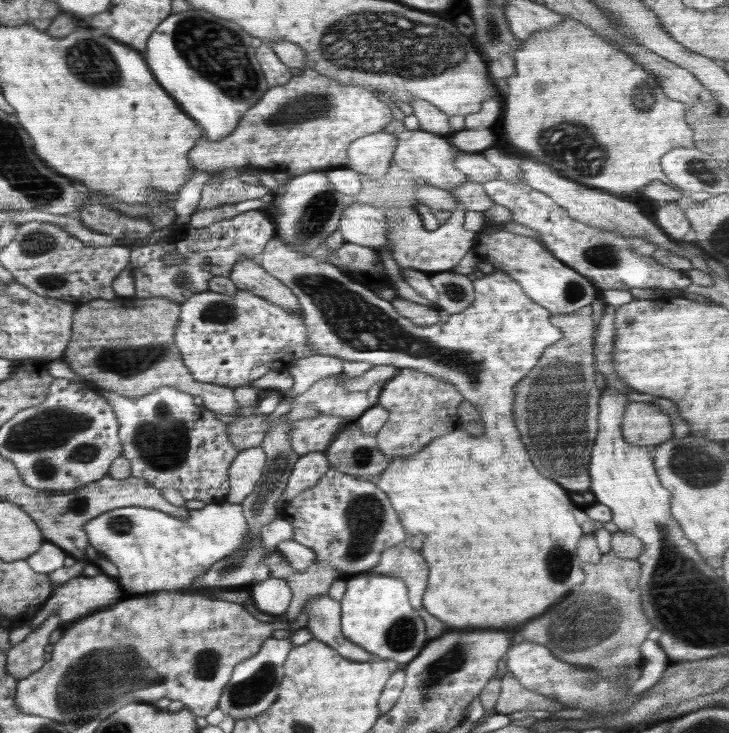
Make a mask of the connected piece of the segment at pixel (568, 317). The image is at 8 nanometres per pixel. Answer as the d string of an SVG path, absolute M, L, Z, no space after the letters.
M588 305L565 315L550 315L549 319L552 326L563 332L562 338L513 388L513 421L534 468L567 492L582 494L591 486L589 464L598 432L601 395L595 379L592 307Z

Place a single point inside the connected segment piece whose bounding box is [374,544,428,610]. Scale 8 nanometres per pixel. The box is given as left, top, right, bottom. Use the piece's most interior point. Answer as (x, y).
(399, 561)

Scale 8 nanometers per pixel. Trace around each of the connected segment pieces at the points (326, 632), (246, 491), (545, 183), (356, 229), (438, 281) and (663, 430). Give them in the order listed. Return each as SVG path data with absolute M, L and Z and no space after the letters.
M328 593L315 596L303 606L301 612L308 614L306 628L314 639L325 642L344 658L353 661L374 661L376 656L342 635L341 604L332 600Z
M261 446L241 450L228 468L227 502L244 505L246 498L260 485L264 465L265 452Z
M522 158L519 163L525 183L532 189L551 196L555 204L563 206L574 220L579 220L602 230L614 231L630 240L636 237L647 238L656 248L666 249L684 257L680 242L670 239L657 223L652 222L650 218L647 218L638 210L636 204L620 200L620 196L600 192L600 189L585 187L583 184L560 176L556 170L552 170L550 165L542 164L538 160Z
M359 202L352 203L342 212L338 225L346 243L372 247L377 251L389 246L387 216L383 208Z
M450 271L430 275L430 282L438 292L436 308L448 314L462 312L472 304L474 298L473 277Z
M629 402L624 411L622 432L628 444L651 449L673 437L670 417L652 403Z

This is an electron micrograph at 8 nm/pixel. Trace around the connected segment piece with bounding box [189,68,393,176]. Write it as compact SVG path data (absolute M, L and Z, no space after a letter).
M303 68L300 76L293 78L284 86L271 87L263 97L239 120L237 127L232 129L218 142L210 142L202 136L190 152L189 163L193 168L204 170L207 173L240 168L241 166L254 166L270 173L285 172L291 176L298 176L310 170L344 166L346 150L352 140L374 132L380 132L393 121L392 111L388 104L374 96L360 86L344 86L338 80L322 76L312 69Z

